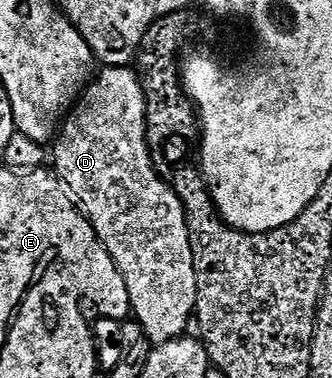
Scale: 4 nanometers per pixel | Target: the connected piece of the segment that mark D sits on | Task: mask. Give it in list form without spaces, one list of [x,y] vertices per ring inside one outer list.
[[[107,67],[102,70],[103,74],[96,76],[83,90],[78,101],[68,112],[57,136],[54,138],[55,166],[53,172],[63,182],[68,193],[77,202],[80,210],[85,214],[87,222],[93,227],[93,231],[99,237],[99,242],[107,248],[113,263],[119,269],[120,275],[125,279],[125,287],[129,291],[131,300],[130,312],[134,320],[138,321],[143,329],[143,335],[152,346],[158,347],[167,341],[178,341],[184,336],[187,324],[192,324],[195,304],[197,303],[197,275],[195,274],[195,260],[193,259],[193,247],[191,236],[187,226],[187,210],[183,208],[181,199],[175,193],[174,188],[166,180],[159,178],[156,162],[151,160],[151,146],[147,144],[147,95],[144,82],[138,72],[131,67]]]

